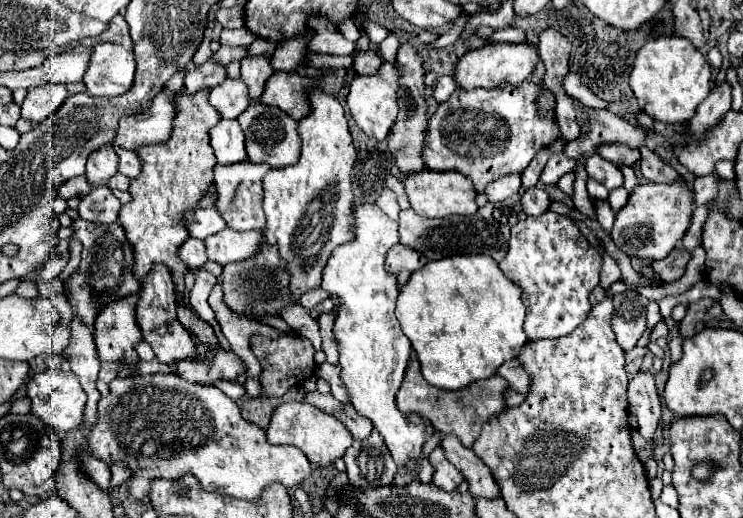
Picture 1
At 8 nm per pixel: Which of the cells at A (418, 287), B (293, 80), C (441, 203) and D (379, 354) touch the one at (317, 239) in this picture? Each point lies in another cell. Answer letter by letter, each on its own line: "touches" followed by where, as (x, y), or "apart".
A: apart
B: touches (308, 102)
C: apart
D: touches (339, 244)

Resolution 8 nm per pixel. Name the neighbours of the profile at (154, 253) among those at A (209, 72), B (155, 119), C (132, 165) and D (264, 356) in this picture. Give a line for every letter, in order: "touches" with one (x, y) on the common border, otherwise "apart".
A: touches (194, 93)
B: touches (171, 130)
C: touches (141, 165)
D: apart

